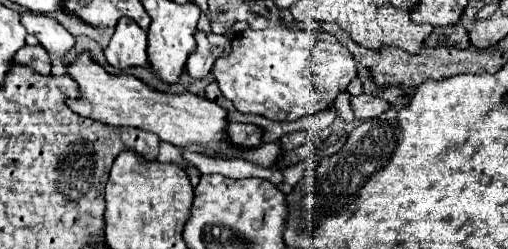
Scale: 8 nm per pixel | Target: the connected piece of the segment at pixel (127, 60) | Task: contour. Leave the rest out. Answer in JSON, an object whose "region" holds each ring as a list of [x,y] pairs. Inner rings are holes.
{"region":[[[121,18],[115,34],[105,48],[107,64],[113,68],[131,68],[147,64],[147,32],[129,18]]]}

